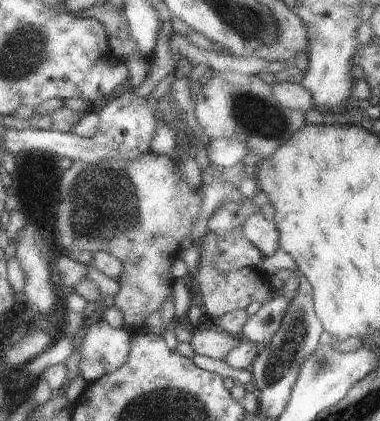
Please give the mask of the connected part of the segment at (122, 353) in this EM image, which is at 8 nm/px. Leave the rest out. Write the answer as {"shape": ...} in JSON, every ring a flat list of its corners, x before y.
{"shape":[[101,319,94,322,87,328,84,337,80,341,80,348,77,349,79,362,77,371,83,376,86,383,94,382,102,376,118,370,126,360,130,352,130,342,132,336,124,328,113,328,107,321]]}

